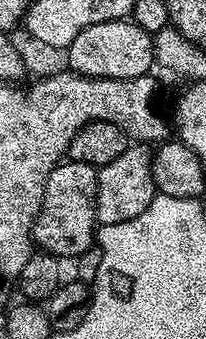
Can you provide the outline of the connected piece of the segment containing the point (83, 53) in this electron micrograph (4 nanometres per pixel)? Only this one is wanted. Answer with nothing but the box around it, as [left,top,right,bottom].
[66,19,154,79]

